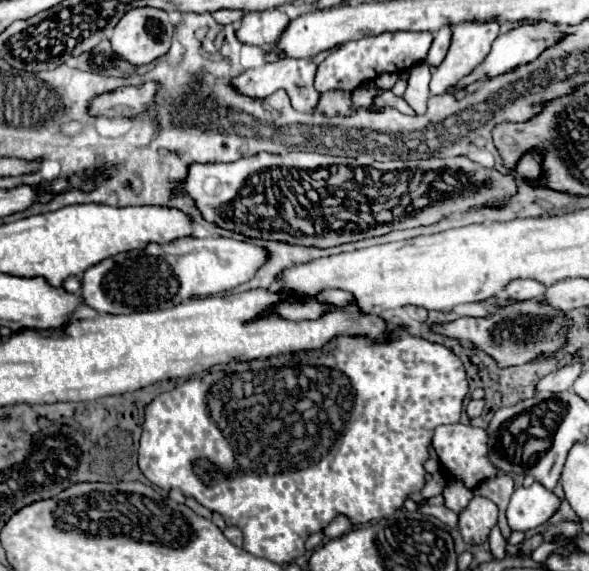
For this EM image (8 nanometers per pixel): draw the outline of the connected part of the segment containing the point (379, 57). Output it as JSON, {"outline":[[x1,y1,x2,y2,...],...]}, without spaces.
{"outline":[[383,32,379,36,365,36,345,42,329,52,329,56,317,66,315,90,357,90,365,82,375,80,383,72,403,72,425,60,431,46,431,32]]}

